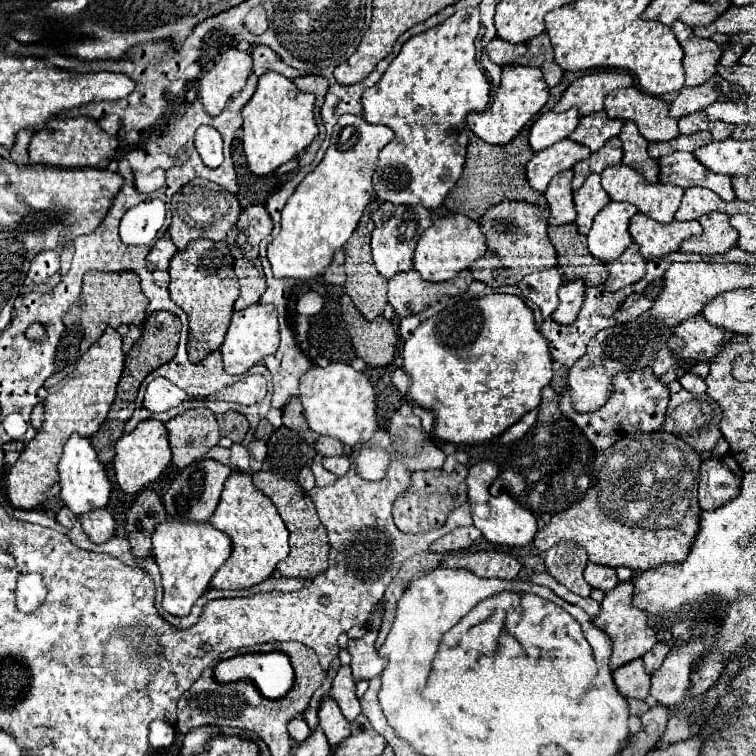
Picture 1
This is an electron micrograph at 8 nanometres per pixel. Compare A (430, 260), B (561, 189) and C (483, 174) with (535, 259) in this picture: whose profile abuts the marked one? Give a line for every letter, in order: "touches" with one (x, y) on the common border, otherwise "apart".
A: touches (485, 243)
B: touches (548, 215)
C: touches (512, 200)

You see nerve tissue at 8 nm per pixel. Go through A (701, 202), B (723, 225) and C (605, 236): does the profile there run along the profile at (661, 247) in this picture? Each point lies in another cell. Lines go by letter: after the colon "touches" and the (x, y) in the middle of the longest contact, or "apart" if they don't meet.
A: touches (685, 221)
B: touches (694, 235)
C: touches (628, 227)

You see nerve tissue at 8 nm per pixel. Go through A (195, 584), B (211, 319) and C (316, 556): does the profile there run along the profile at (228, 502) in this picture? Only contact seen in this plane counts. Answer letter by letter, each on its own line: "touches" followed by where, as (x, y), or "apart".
A: touches (230, 553)
B: apart
C: touches (278, 514)

